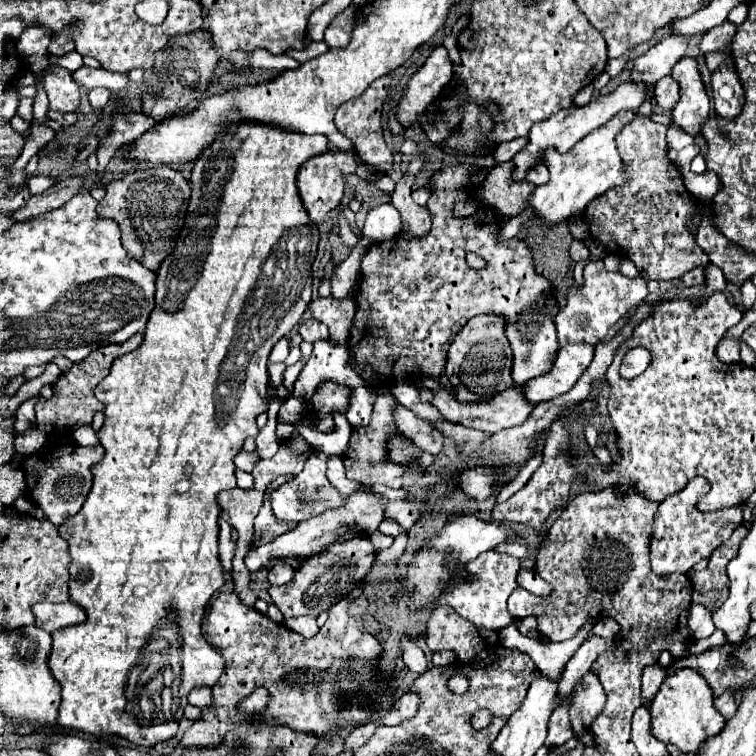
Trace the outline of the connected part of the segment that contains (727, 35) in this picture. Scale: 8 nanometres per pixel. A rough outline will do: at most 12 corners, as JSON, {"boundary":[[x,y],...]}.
{"boundary":[[724,24],[708,30],[700,42],[700,50],[730,48],[736,24]]}

